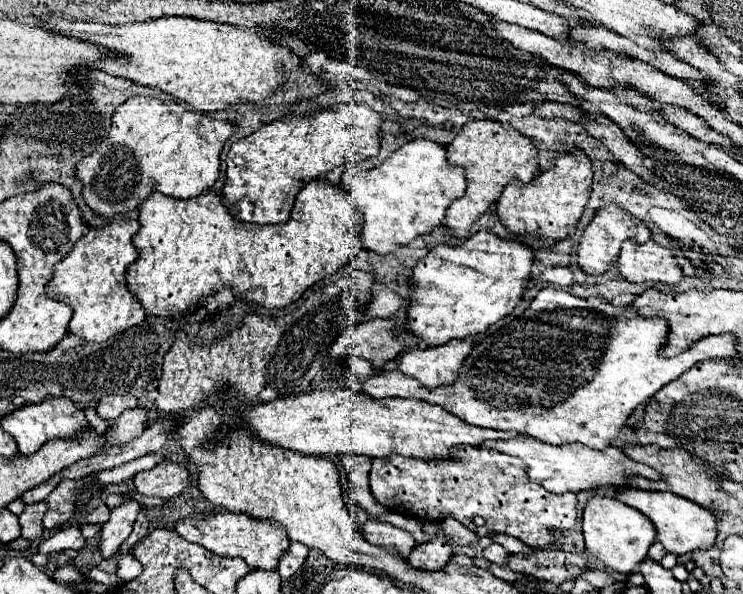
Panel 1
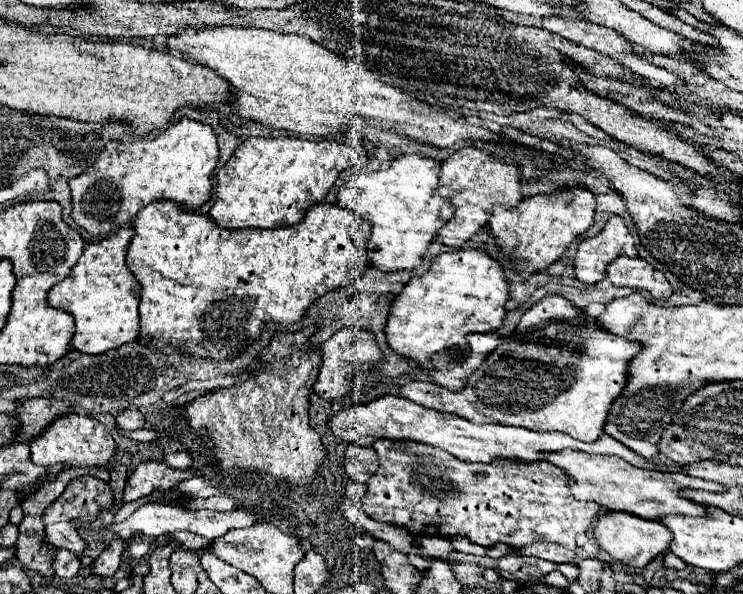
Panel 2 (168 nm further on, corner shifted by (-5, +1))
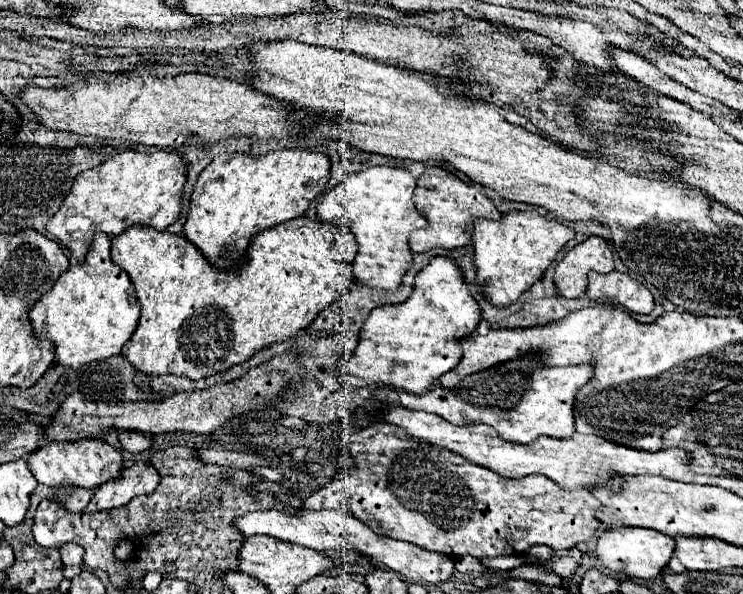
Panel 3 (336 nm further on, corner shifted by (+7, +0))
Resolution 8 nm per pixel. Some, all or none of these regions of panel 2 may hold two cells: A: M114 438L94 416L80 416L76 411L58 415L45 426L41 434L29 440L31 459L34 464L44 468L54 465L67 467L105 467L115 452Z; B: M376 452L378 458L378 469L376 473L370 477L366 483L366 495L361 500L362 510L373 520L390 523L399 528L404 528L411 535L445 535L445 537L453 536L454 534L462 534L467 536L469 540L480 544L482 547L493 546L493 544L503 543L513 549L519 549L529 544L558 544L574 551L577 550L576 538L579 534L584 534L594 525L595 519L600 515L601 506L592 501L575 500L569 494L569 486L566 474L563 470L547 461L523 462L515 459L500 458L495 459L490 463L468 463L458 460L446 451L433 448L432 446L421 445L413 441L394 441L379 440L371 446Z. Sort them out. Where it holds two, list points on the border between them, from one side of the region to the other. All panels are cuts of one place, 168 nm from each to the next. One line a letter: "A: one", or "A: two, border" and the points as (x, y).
A: one
B: one

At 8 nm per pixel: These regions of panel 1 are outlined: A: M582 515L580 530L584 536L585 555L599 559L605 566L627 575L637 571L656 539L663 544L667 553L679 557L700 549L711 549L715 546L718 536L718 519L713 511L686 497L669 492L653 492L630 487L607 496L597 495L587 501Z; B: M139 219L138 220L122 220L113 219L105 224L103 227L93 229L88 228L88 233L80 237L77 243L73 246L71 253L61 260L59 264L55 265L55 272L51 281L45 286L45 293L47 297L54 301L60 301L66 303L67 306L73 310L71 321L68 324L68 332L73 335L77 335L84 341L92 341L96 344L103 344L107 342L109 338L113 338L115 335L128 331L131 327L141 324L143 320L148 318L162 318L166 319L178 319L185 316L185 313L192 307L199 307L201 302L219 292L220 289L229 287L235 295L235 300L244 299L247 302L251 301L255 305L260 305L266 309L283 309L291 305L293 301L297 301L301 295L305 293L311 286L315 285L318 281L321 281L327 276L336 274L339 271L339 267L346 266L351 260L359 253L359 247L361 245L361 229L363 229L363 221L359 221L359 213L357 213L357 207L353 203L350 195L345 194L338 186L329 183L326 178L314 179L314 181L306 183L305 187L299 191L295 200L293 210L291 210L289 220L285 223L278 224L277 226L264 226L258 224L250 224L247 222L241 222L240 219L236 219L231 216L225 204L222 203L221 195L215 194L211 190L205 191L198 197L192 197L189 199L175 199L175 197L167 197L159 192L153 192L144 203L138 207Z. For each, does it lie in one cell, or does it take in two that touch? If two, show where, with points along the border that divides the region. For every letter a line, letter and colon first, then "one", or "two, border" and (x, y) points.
A: two, border (612, 495), (640, 510), (652, 523), (656, 538)
B: two, border (138, 220), (138, 229), (131, 239), (137, 255), (124, 270), (124, 279), (147, 318)

